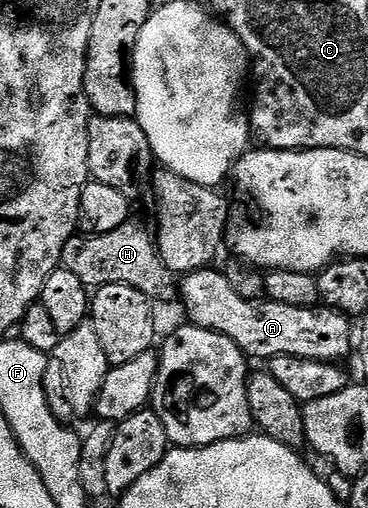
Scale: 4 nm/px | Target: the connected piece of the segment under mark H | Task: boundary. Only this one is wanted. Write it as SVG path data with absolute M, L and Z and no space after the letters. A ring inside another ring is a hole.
M130 220L119 224L115 232L102 234L87 234L78 232L74 234L61 253L61 266L66 270L75 272L79 280L90 288L106 286L107 284L127 284L139 292L143 292L154 303L169 302L178 297L178 279L163 264L161 254L157 251L157 239L154 231L149 230L141 222Z

